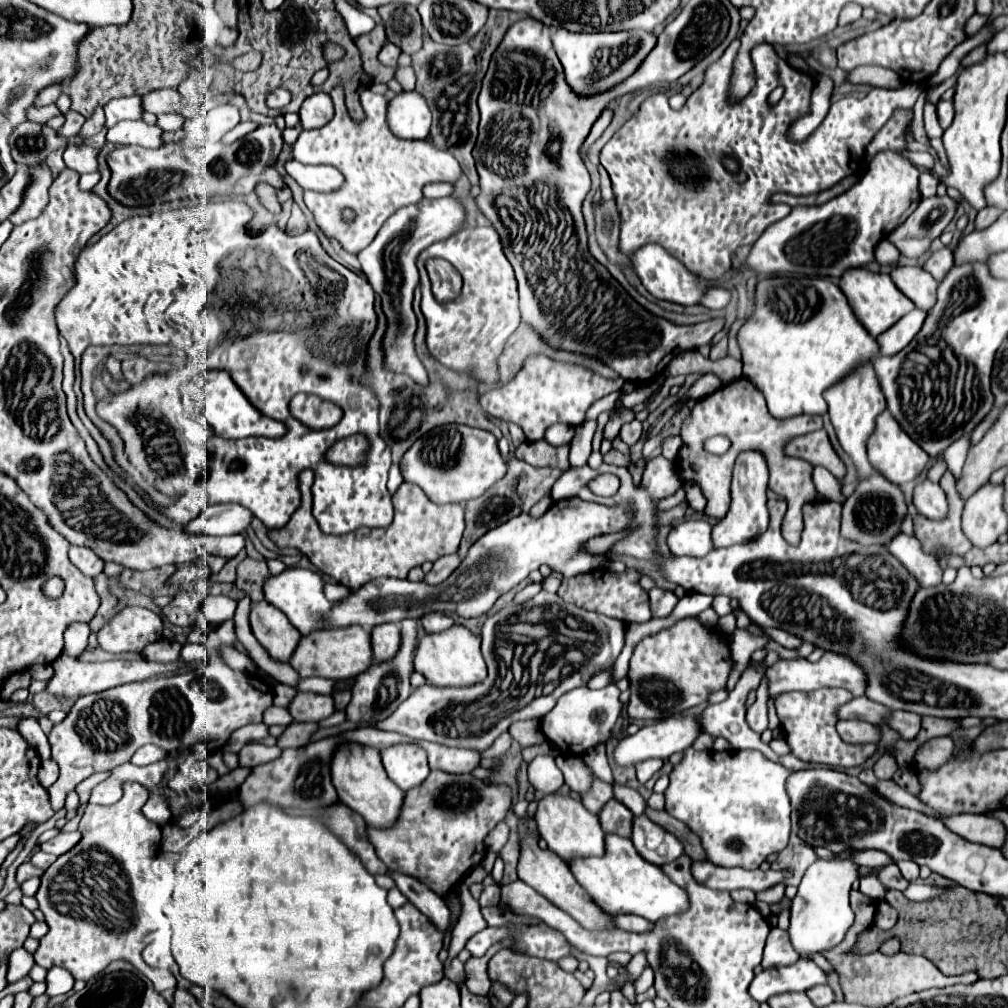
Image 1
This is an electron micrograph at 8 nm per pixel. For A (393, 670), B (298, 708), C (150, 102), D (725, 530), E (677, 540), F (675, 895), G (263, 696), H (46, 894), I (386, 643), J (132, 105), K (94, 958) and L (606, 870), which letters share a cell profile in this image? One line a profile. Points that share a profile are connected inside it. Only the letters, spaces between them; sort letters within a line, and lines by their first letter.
A
B
C
D
E
F L
G
H K
I
J

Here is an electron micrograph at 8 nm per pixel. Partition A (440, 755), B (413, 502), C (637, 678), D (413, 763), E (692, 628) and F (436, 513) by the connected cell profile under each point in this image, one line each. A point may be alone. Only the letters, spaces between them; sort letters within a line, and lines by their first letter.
A
B F
C E
D

